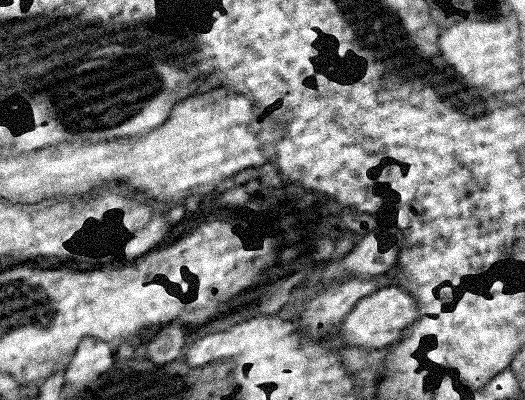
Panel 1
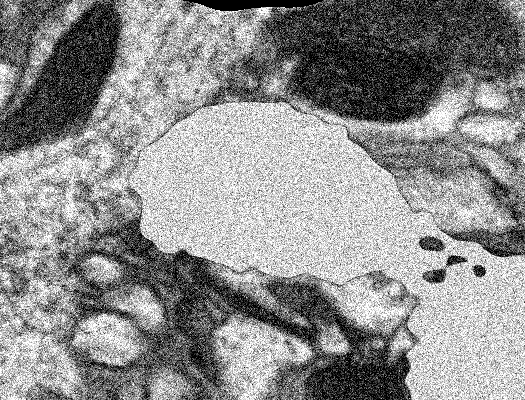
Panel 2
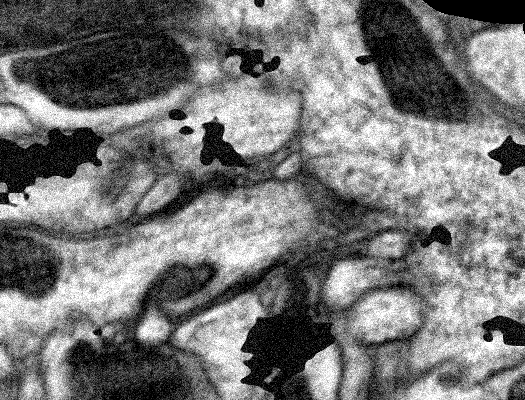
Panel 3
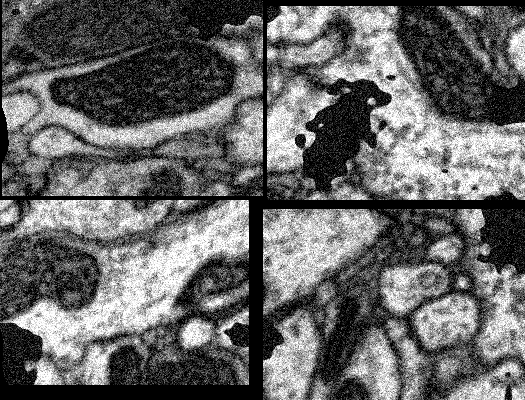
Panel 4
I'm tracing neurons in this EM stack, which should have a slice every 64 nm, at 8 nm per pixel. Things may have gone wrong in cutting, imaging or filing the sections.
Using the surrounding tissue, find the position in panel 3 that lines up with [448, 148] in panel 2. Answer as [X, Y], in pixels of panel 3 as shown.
[31, 137]

